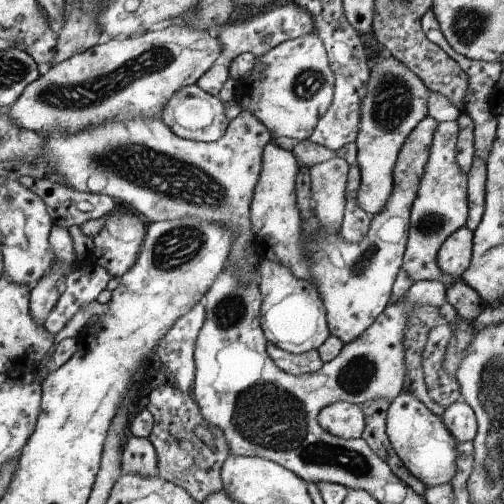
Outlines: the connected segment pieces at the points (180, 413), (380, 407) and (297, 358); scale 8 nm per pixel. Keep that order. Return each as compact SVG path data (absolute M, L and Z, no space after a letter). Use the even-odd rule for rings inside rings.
M162 385L152 390L148 396L147 410L153 412L156 425L149 440L156 448L158 458L158 476L167 482L176 483L184 487L197 502L205 502L206 498L214 492L223 490L224 484L221 480L221 467L230 456L230 446L226 442L225 432L220 428L208 425L208 420L201 414L200 406L190 398L190 392L180 392L172 385ZM198 426L209 427L214 434L216 449L211 450L198 436L194 430Z
M376 398L362 406L366 428L361 438L364 438L372 450L393 468L402 482L412 487L417 494L423 495L426 492L426 486L404 467L388 439L385 419L390 403L391 401L386 398Z
M270 344L268 354L282 371L292 375L317 372L324 364L316 349L306 353L293 354Z

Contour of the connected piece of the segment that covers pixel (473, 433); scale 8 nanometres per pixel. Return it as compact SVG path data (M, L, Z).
M462 400L444 410L441 416L446 429L458 443L474 441L477 437L477 416L472 406Z

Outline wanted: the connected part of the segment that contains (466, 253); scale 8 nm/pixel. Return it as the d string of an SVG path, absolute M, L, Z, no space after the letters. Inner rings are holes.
M465 226L444 243L437 262L446 274L459 278L469 269L470 256L473 256L472 232Z

